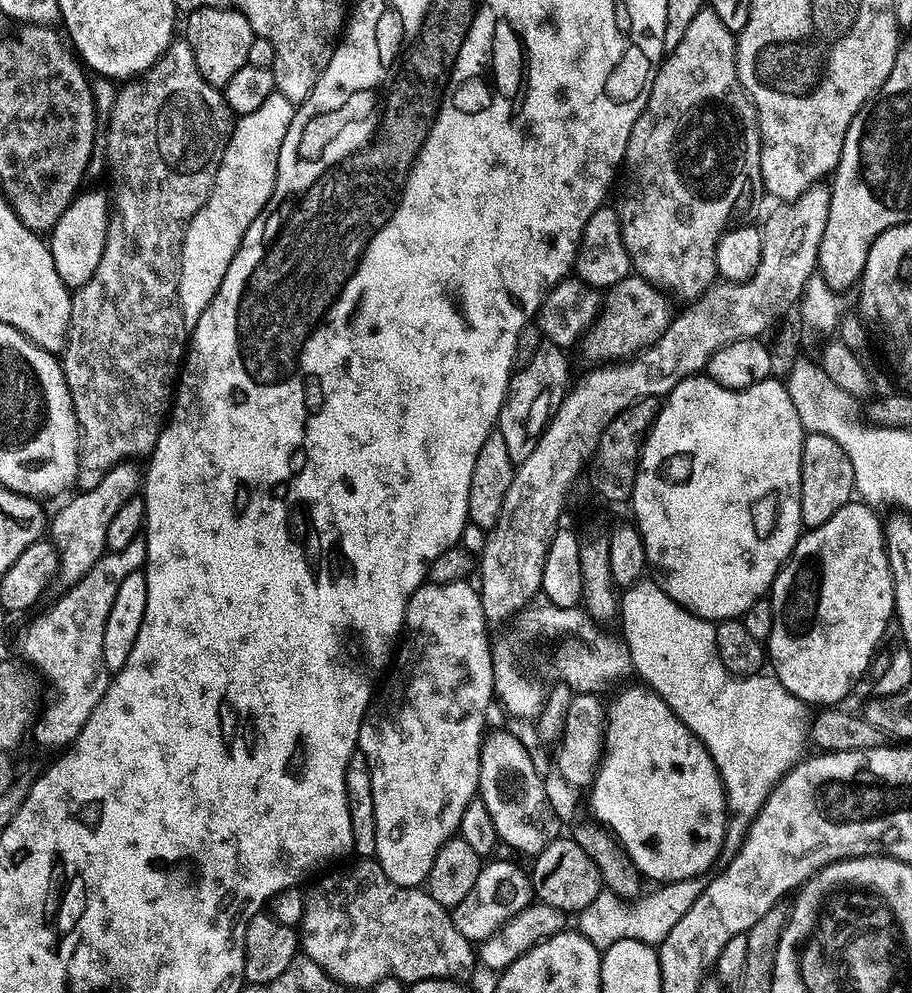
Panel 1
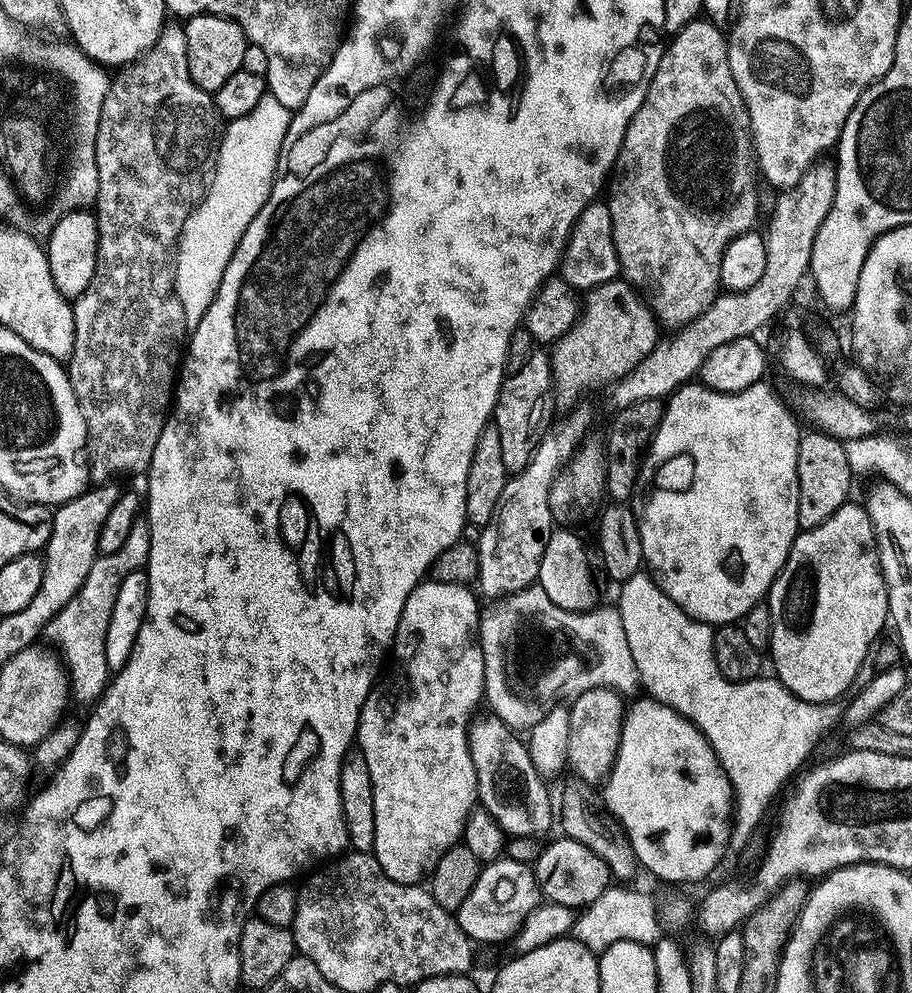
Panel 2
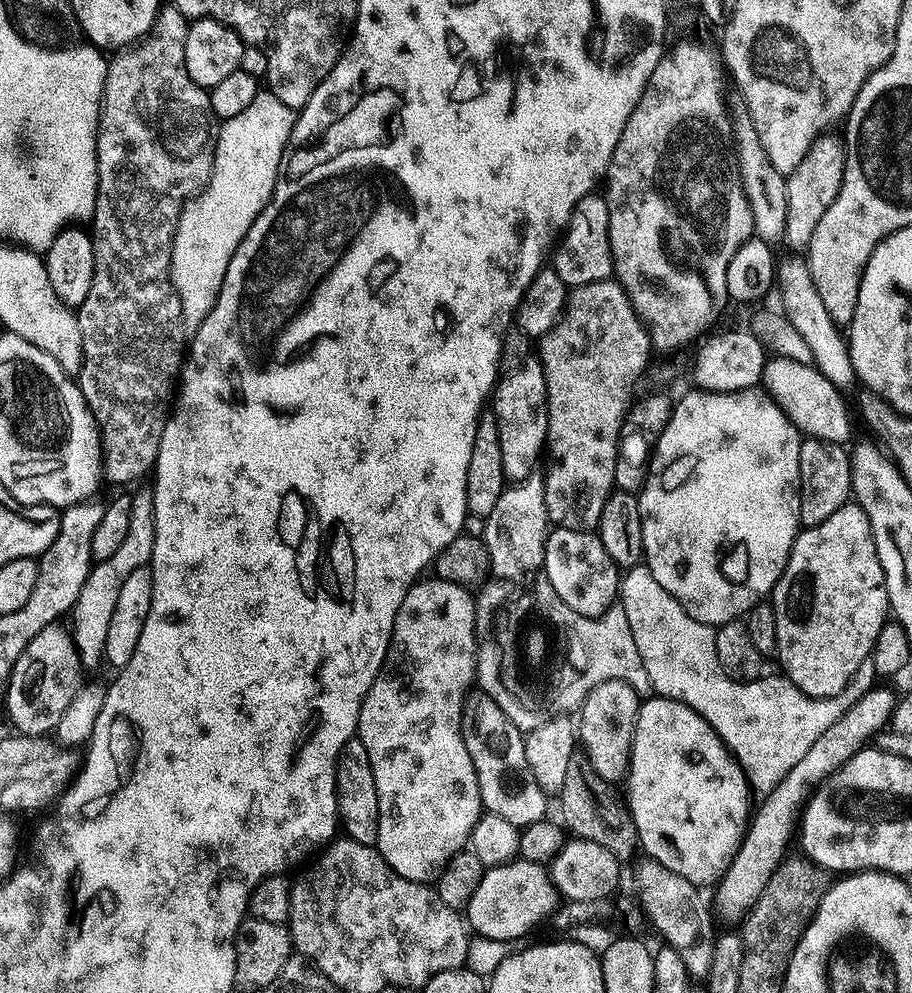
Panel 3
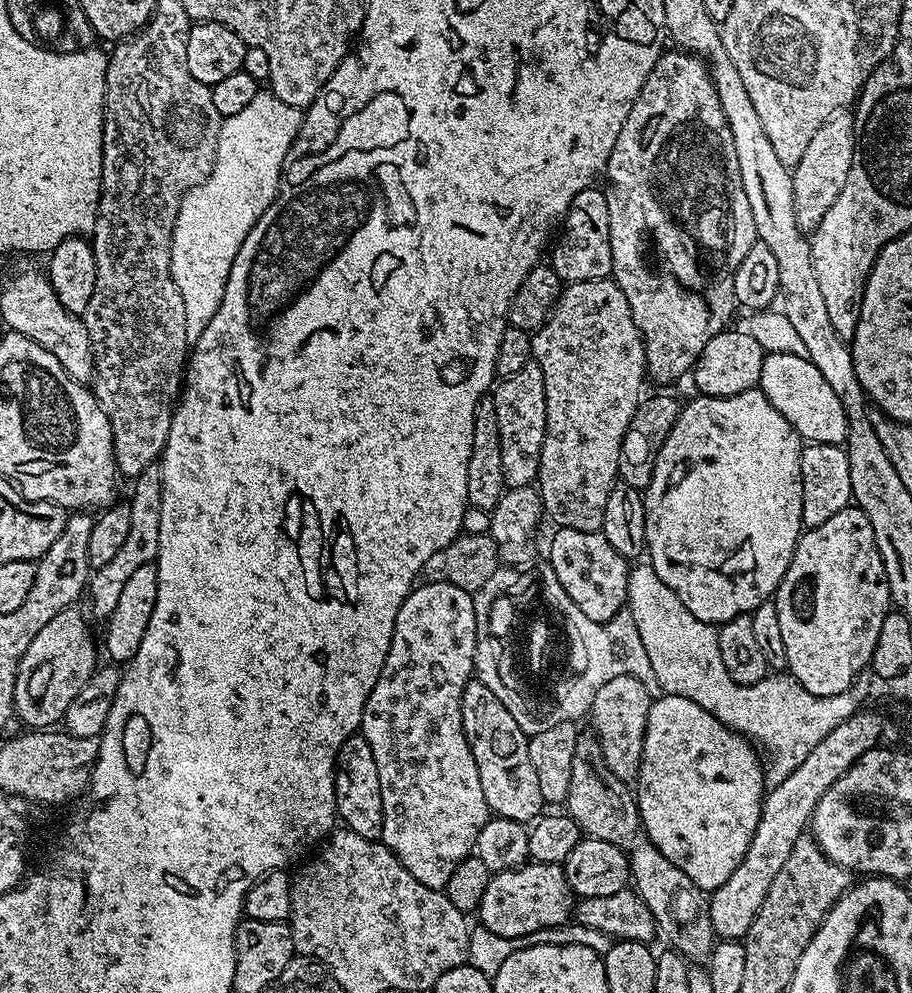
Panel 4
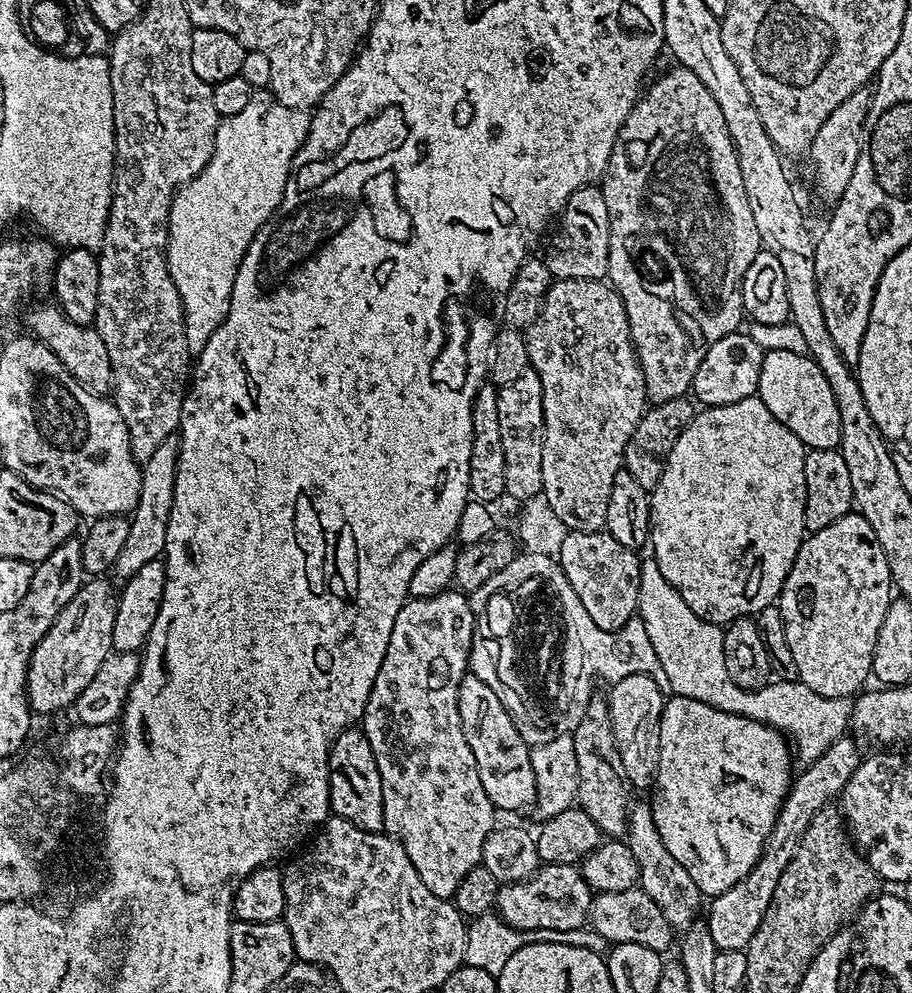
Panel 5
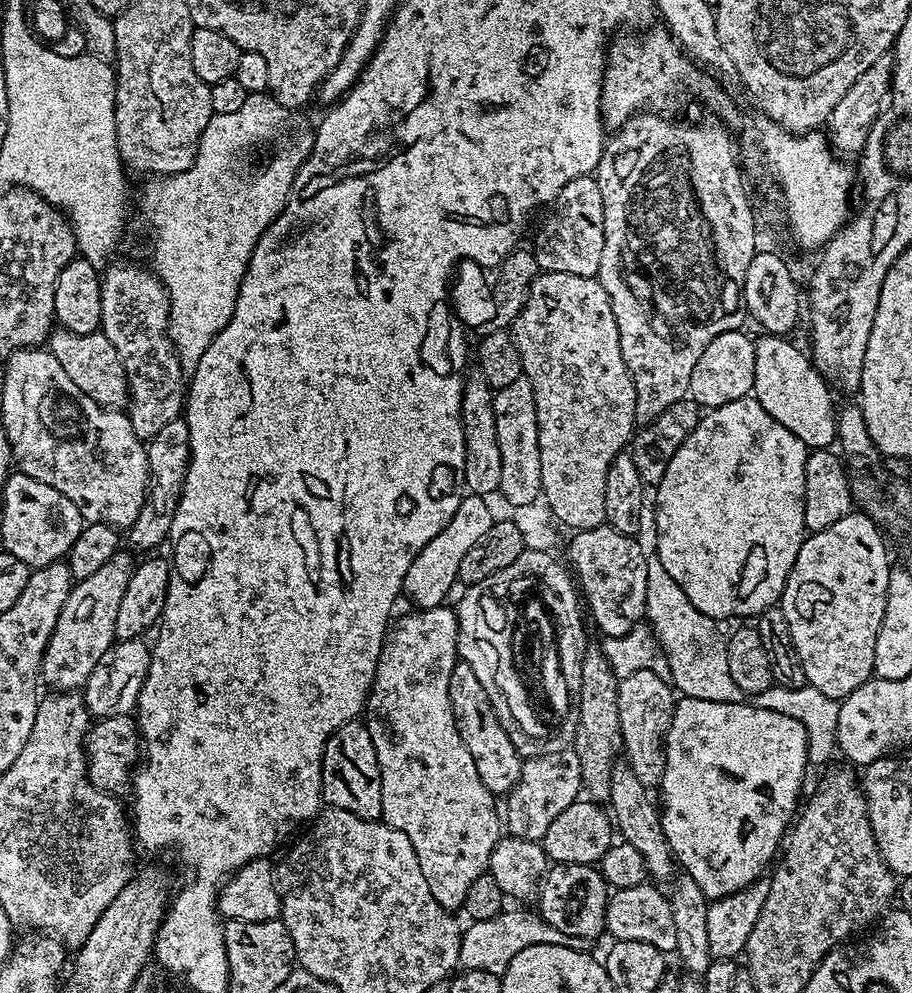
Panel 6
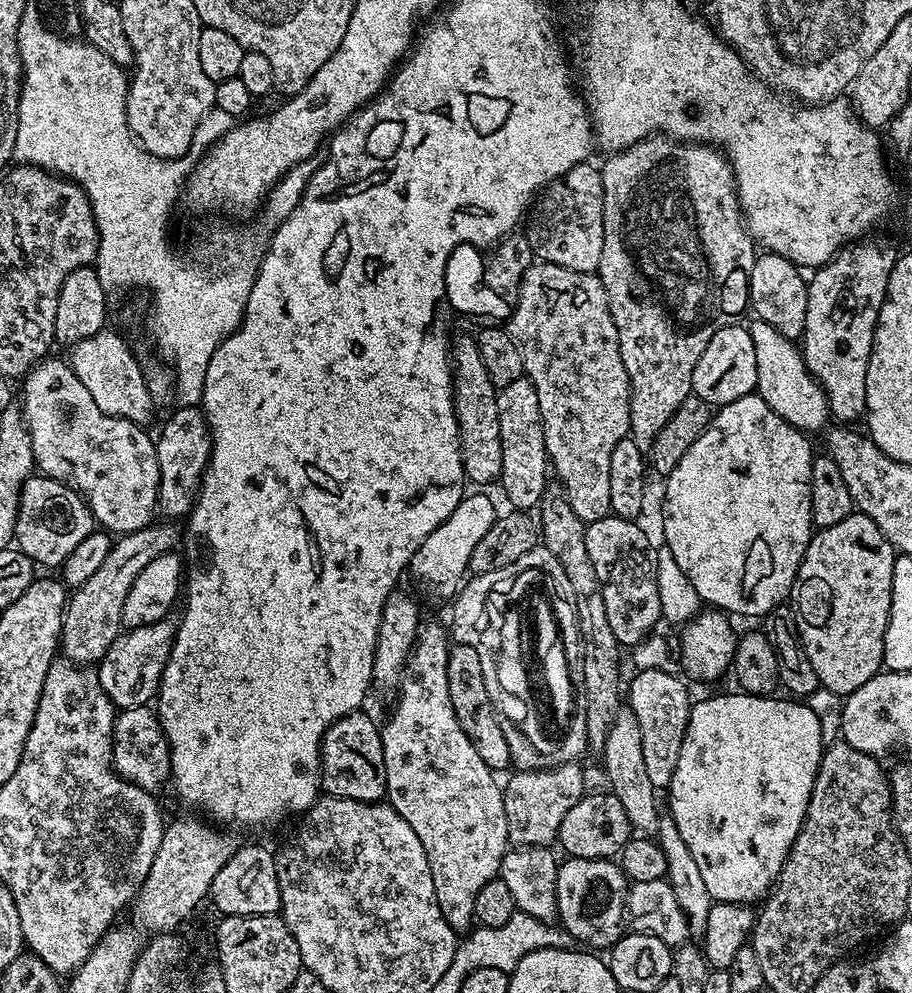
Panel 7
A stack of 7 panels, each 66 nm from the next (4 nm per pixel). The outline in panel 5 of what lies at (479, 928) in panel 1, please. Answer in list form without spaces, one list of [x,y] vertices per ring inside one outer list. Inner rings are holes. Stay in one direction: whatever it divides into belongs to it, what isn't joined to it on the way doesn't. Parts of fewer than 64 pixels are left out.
[[[544,864],[522,882],[501,885],[495,907],[499,916],[517,930],[568,931],[585,925],[594,894],[579,869],[572,864]]]

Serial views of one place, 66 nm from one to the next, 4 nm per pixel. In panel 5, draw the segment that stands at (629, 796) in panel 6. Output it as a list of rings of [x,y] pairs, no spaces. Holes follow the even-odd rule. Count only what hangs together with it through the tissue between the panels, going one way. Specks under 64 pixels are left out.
[[[633,803],[629,807],[626,843],[634,854],[634,862],[638,862],[639,888],[654,900],[674,930],[691,928],[696,920],[696,911],[700,908],[702,893],[694,878],[690,878],[690,874],[686,874],[686,869],[670,854],[670,850],[662,846],[662,834],[658,834],[658,828],[654,826],[651,803]]]

